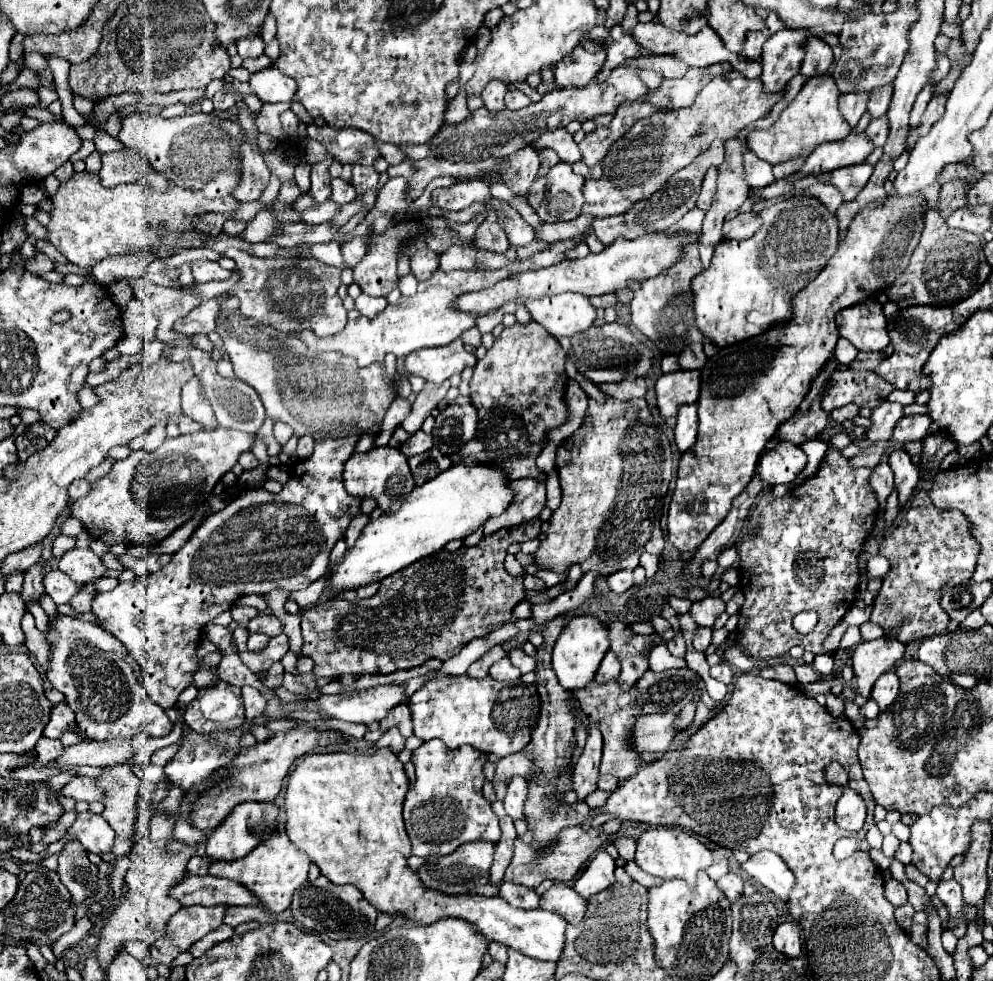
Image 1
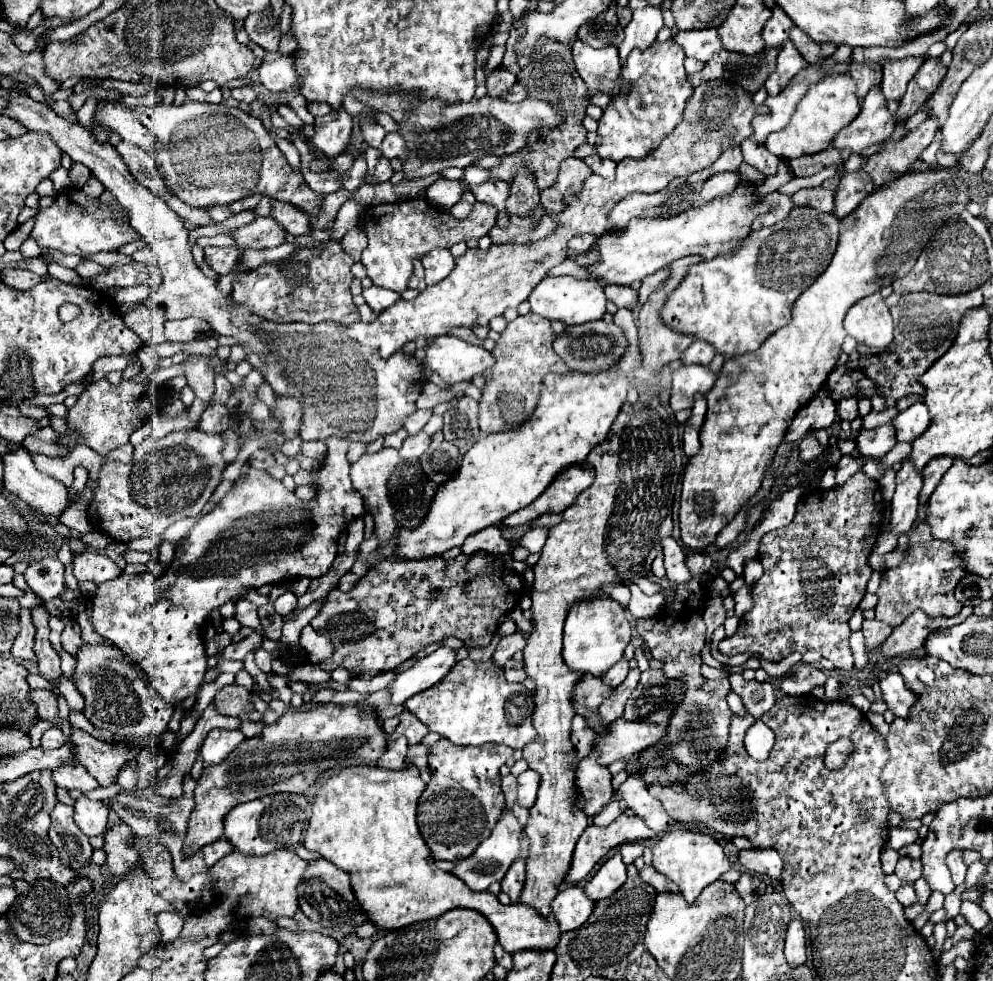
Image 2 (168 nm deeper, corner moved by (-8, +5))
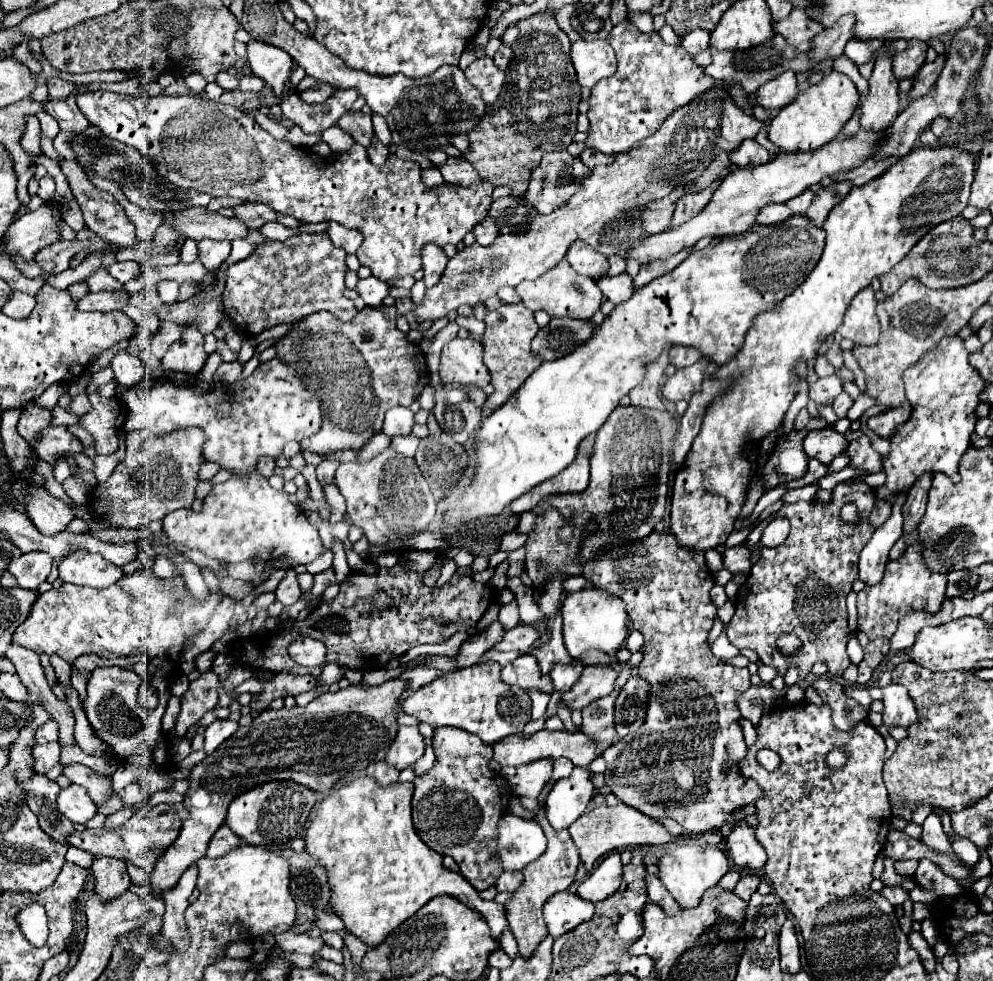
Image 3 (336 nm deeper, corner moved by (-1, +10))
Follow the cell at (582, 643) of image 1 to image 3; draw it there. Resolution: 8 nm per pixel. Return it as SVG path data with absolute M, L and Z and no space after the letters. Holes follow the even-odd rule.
M586 588L578 592L570 592L562 600L562 620L564 620L564 646L568 654L578 660L586 650L602 650L606 654L616 654L624 640L628 638L628 614L622 598L608 594L606 590Z

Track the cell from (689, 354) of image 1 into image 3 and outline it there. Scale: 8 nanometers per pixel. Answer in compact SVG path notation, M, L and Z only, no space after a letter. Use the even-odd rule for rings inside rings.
M672 346L670 348L670 364L674 364L676 368L686 368L692 366L694 362L698 362L702 358L700 350L694 346Z

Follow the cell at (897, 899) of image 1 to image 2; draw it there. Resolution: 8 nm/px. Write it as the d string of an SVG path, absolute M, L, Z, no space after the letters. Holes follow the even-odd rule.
M911 883L901 885L901 887L895 891L895 895L897 895L897 899L899 899L905 907L917 903L917 897L915 897L915 891L913 891L913 885L911 885Z

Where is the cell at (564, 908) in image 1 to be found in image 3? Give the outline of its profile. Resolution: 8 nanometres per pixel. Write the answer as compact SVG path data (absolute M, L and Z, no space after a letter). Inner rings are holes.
M572 890L556 892L546 904L544 904L544 920L548 924L548 932L558 938L564 932L570 932L578 924L590 920L594 914L594 904L584 902L578 894Z

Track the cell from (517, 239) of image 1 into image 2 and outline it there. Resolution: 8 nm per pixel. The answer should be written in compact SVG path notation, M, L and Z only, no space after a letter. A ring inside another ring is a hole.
M489 179L489 181L483 181L479 185L473 185L471 191L473 191L477 201L495 205L499 211L505 211L505 201L509 197L509 185L505 181Z

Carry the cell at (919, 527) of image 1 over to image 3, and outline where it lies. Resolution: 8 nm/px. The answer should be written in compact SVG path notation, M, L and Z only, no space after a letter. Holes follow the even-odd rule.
M916 540L912 546L906 548L906 552L898 560L888 562L884 578L878 584L874 586L866 584L866 588L858 592L858 624L870 640L878 636L890 638L896 632L898 618L904 616L908 610L928 610L928 612L940 610L946 598L948 578L946 574L932 572L924 564L922 552L924 552L924 544Z

